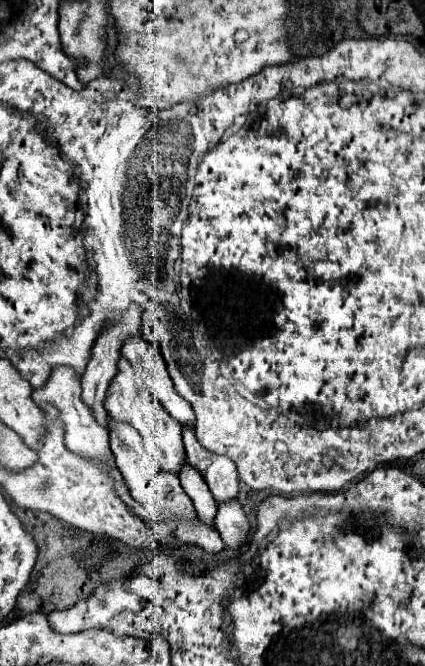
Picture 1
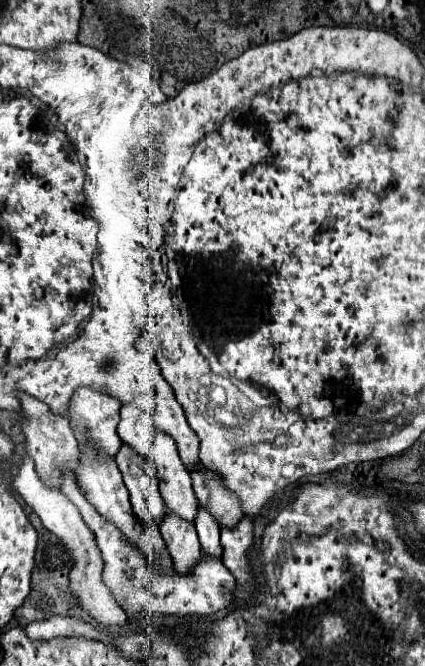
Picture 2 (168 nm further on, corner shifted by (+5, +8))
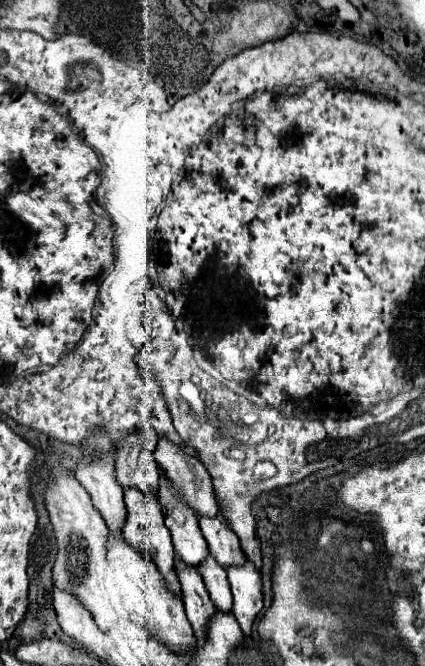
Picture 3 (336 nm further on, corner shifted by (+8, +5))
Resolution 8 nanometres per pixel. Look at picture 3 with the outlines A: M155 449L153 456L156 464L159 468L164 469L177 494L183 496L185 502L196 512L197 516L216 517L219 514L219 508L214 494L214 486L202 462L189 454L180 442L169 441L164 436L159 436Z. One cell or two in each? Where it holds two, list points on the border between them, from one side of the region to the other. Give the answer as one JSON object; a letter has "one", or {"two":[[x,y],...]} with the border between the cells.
{"A":"one"}

